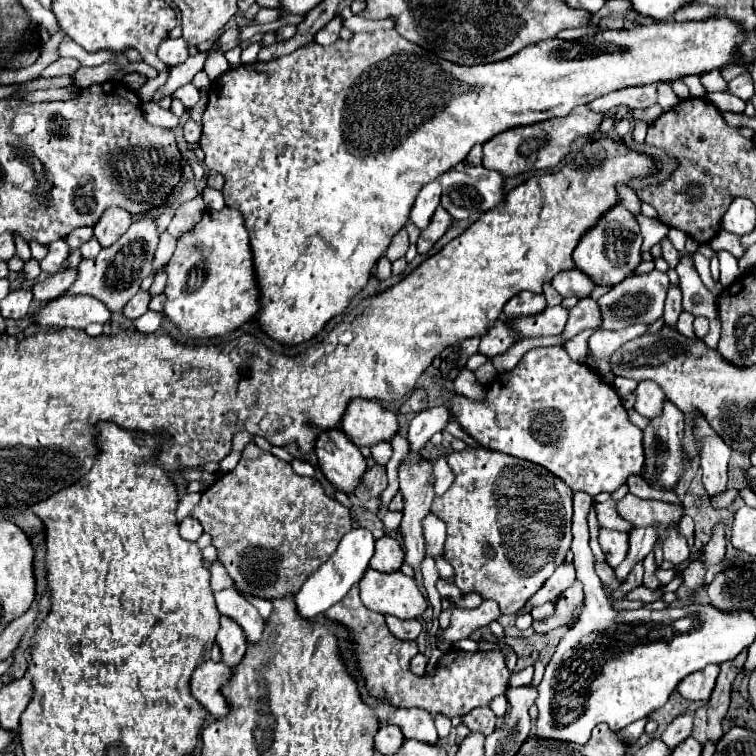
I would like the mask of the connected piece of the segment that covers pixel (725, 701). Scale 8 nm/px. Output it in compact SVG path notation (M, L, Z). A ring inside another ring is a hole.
M743 649L743 653L739 653L739 657L735 657L735 661L727 661L727 663L719 665L721 673L717 677L717 685L711 693L711 699L707 701L707 705L703 705L695 711L695 727L693 727L691 737L695 737L699 743L705 743L707 739L717 741L723 735L721 721L729 709L731 683L733 683L735 675L743 669L745 659L747 659L747 649Z

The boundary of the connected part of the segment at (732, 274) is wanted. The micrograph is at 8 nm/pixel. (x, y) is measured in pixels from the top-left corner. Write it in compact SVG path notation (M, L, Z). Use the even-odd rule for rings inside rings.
M719 251L720 278L719 281L724 288L729 287L739 279L741 272L738 260L728 251Z

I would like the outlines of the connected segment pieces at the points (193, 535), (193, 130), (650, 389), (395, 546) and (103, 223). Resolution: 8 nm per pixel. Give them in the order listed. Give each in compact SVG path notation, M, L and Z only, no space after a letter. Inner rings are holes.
M185 517L181 521L181 537L187 539L187 541L197 541L201 535L203 535L203 527L199 525L199 521L195 521L195 517Z
M187 119L187 123L183 125L183 135L185 135L185 141L199 141L201 127L193 119Z
M641 381L635 389L635 411L645 415L647 419L659 415L661 407L663 407L663 389L659 389L659 385L655 385L653 381Z
M385 535L383 539L375 541L375 555L369 561L371 569L377 569L381 573L391 573L399 571L401 565L403 565L403 547L395 537Z
M107 209L99 223L95 225L95 239L103 247L109 247L129 229L131 221L133 219L127 213L127 209Z

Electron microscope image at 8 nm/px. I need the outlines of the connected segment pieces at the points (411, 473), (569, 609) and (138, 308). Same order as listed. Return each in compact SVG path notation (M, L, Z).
M423 461L421 465L403 465L399 469L401 493L405 497L403 521L401 521L401 537L405 545L405 563L419 569L425 559L423 549L423 529L421 519L429 513L433 493L431 479L431 463Z
M576 580L557 601L557 611L553 617L549 619L543 619L543 621L535 621L533 623L533 629L537 633L545 633L545 631L551 631L555 627L561 627L561 625L567 625L575 615L577 615L577 607L583 603L583 587L581 587L581 581Z
M139 289L139 293L137 293L137 295L135 295L127 305L125 305L123 315L125 315L125 317L129 317L129 319L137 319L137 317L141 317L141 315L147 311L149 301L151 301L149 291Z

